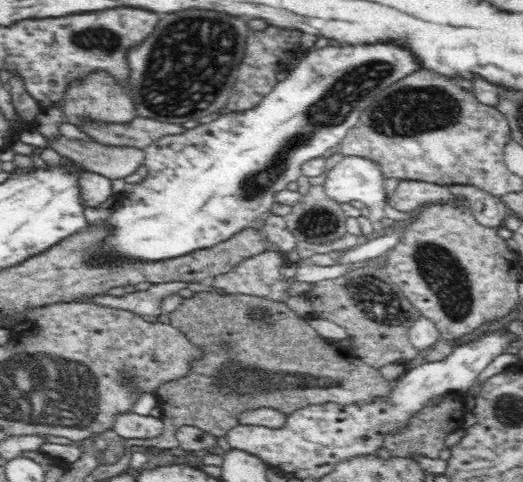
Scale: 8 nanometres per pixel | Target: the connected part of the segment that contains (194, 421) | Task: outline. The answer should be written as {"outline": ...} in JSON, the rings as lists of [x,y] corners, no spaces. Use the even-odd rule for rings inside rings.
{"outline":[[[193,292],[180,308],[169,312],[168,317],[170,325],[181,327],[181,332],[185,332],[190,341],[205,343],[205,347],[209,347],[209,354],[205,354],[203,362],[193,362],[193,372],[187,372],[180,379],[167,380],[155,391],[158,406],[162,410],[161,419],[167,430],[177,431],[179,427],[192,426],[216,438],[224,437],[229,430],[239,425],[237,416],[244,411],[271,408],[289,416],[296,409],[309,404],[363,404],[379,400],[377,396],[386,396],[390,392],[392,383],[382,378],[377,368],[369,367],[347,348],[322,337],[307,319],[295,313],[287,304],[269,300],[269,297]],[[225,335],[237,343],[237,348],[233,348],[233,356],[220,356],[220,352],[212,352],[212,344],[224,339]]]}

